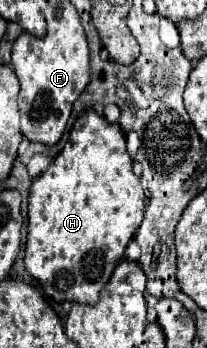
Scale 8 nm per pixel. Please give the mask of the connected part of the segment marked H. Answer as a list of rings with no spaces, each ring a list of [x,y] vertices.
[[[88,109],[82,119],[84,125],[72,127],[68,143],[56,155],[54,163],[32,181],[24,265],[54,301],[94,303],[98,301],[98,293],[110,279],[114,267],[120,263],[128,241],[142,223],[144,191],[140,177],[134,175],[134,163],[126,151],[126,137],[120,125],[108,123],[106,117],[94,109]]]

